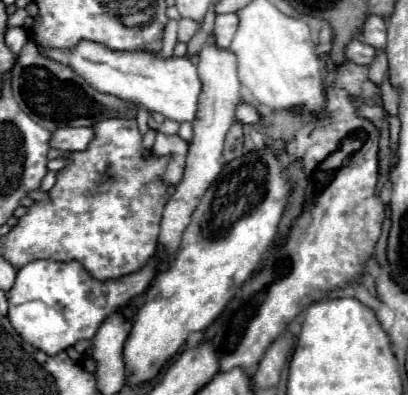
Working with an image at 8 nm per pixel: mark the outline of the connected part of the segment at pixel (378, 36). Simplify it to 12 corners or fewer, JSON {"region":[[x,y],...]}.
{"region":[[368,16],[360,42],[374,48],[386,46],[386,22]]}

